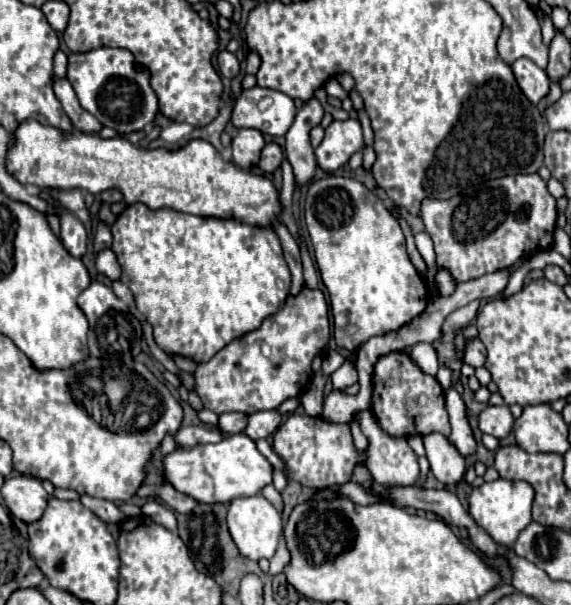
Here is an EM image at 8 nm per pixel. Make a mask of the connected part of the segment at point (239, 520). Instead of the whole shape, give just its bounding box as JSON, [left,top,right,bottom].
[226,494,282,560]

